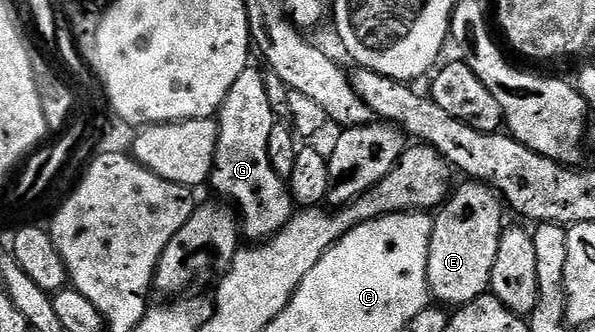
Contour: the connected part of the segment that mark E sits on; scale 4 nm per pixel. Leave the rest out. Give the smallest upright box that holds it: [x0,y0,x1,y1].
[427,179,503,307]

